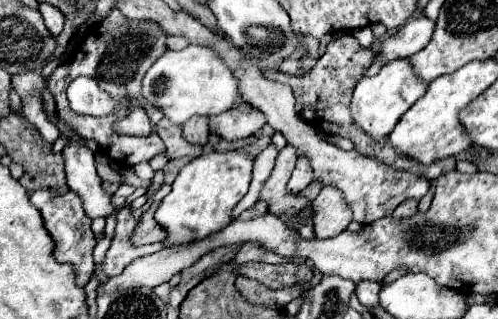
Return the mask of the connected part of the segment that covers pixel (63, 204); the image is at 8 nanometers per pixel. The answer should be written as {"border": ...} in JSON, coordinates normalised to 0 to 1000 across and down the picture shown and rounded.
{"border":[[[80,592],[76,605],[68,605],[60,618],[60,630],[84,668],[88,712],[100,730],[100,743],[108,749],[108,793],[104,799],[112,806],[112,818],[124,818],[124,824],[145,831],[149,862],[153,862],[153,887],[161,900],[169,900],[181,881],[185,856],[189,856],[185,781],[189,781],[193,755],[189,755],[189,730],[181,718],[185,687],[173,680],[173,668],[165,655],[165,624],[149,599],[137,599],[129,611],[112,611],[104,592]]]}

